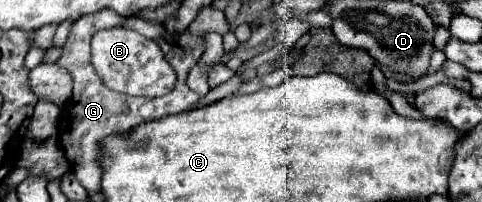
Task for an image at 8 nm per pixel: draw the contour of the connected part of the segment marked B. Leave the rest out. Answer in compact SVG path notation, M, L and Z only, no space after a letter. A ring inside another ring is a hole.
M112 27L95 33L91 40L92 63L104 83L126 95L160 97L174 89L176 73L165 60L159 45L141 34L124 27Z

